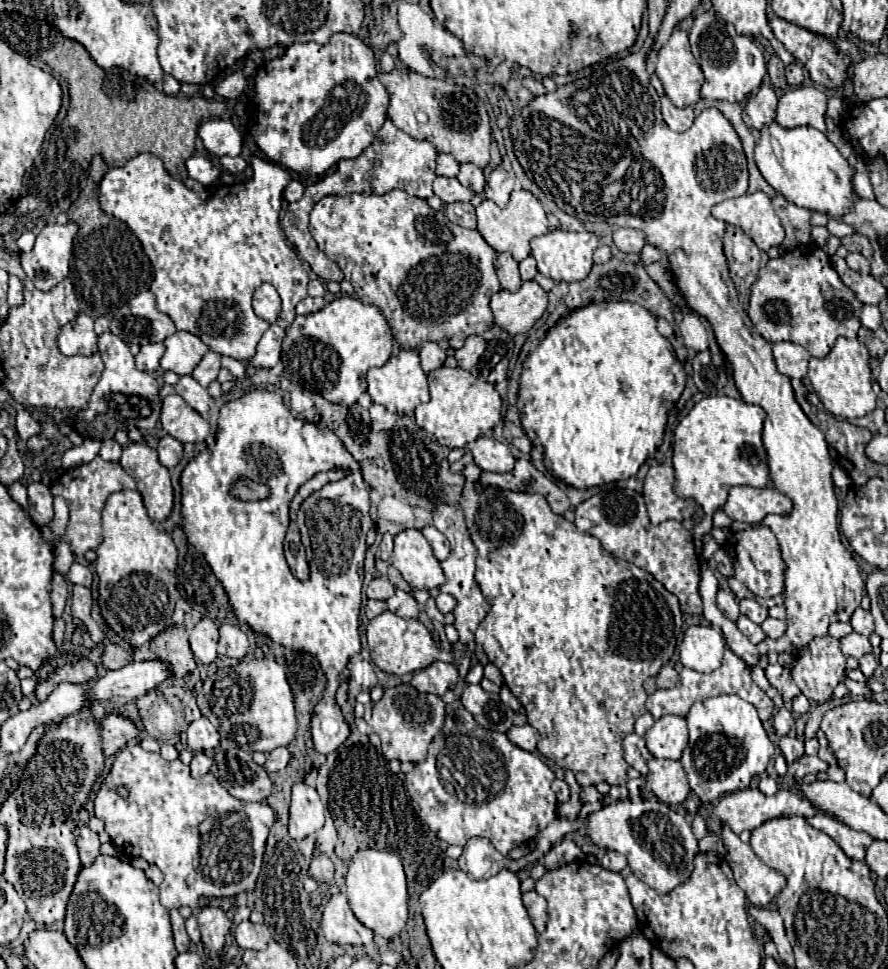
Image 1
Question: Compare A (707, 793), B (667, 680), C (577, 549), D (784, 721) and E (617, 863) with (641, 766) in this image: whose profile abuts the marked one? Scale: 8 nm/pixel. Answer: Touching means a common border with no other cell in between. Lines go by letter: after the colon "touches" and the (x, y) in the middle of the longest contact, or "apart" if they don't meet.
A: apart
B: apart
C: touches (624, 756)
D: apart
E: apart

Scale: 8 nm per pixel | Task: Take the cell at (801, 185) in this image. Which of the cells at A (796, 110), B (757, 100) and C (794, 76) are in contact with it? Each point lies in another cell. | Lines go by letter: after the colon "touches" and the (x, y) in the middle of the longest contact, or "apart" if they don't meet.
A: touches (801, 125)
B: touches (766, 125)
C: apart

